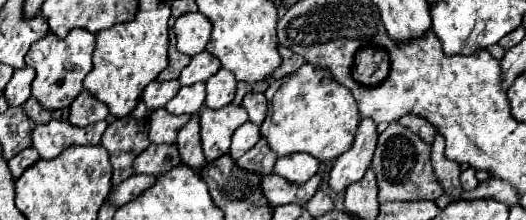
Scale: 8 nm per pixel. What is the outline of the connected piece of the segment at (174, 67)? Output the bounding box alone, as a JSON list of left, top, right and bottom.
[157,33,191,81]

